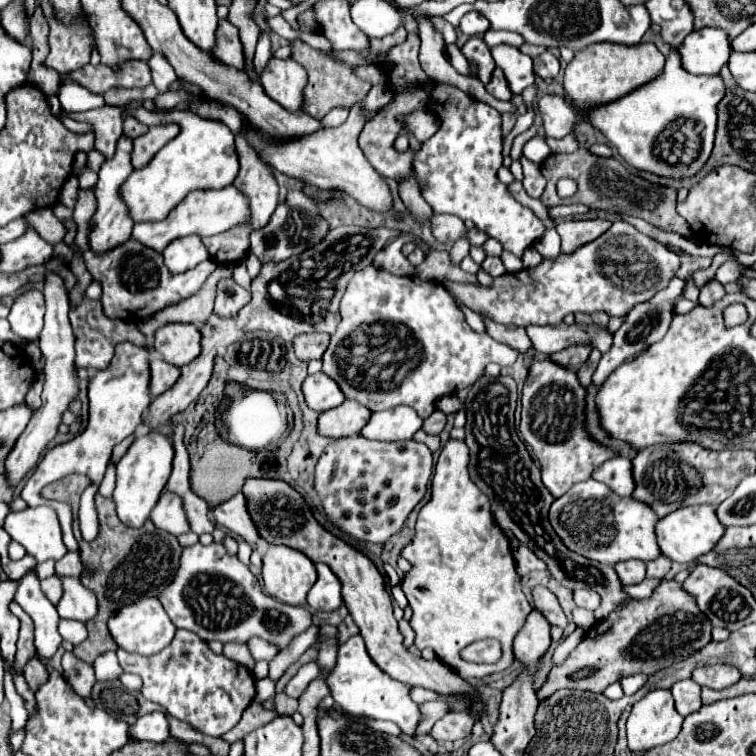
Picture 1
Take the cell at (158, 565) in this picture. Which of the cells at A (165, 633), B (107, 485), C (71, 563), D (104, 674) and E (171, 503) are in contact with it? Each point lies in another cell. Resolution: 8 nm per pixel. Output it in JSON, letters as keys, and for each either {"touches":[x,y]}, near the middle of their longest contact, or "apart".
{"A":{"touches":[117,611]},"B":{"touches":[103,496]},"C":{"touches":[84,561]},"D":{"touches":[103,652]},"E":{"touches":[161,529]}}

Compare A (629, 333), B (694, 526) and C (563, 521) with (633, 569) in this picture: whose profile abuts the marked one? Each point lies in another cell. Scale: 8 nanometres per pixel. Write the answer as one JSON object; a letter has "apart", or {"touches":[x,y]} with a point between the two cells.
{"A":"apart","B":"apart","C":{"touches":[629,560]}}

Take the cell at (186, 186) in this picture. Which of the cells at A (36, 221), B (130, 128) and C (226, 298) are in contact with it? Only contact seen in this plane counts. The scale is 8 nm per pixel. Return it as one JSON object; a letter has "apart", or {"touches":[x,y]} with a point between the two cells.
{"A":"apart","B":{"touches":[137,119]},"C":"apart"}

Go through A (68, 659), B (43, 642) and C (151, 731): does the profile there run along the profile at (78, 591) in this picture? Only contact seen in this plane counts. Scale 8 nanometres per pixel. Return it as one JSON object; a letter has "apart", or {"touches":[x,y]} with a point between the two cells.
{"A":"apart","B":{"touches":[57,611]},"C":"apart"}

